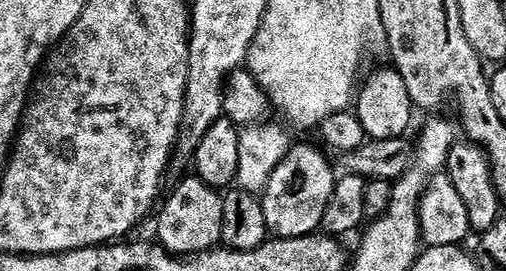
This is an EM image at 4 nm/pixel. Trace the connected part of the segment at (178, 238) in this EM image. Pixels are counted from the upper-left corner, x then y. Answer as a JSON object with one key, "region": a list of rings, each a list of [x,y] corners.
{"region":[[[189,175],[189,179],[182,180],[169,193],[164,204],[159,204],[160,216],[156,219],[155,238],[172,255],[193,255],[221,246],[224,196],[217,188],[206,185],[199,175]]]}

